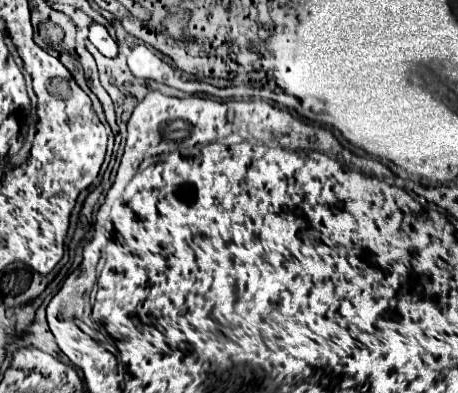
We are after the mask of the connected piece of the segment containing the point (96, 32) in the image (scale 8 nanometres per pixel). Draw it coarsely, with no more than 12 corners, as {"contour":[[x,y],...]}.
{"contour":[[93,24],[89,40],[107,58],[119,54],[105,26]]}

